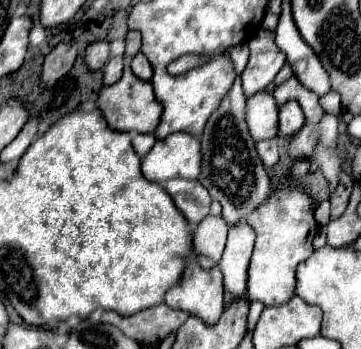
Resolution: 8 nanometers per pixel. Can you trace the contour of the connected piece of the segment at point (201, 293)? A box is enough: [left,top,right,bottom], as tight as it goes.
[166,252,224,326]

